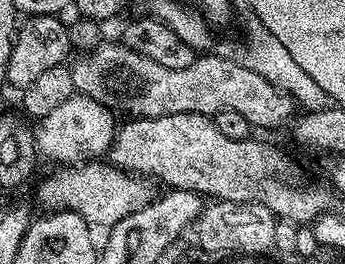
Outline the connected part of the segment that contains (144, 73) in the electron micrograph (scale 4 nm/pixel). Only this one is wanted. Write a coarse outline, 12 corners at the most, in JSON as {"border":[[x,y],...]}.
{"border":[[120,41],[72,59],[76,93],[133,118],[239,112],[273,130],[298,103],[244,61],[163,68]]}

